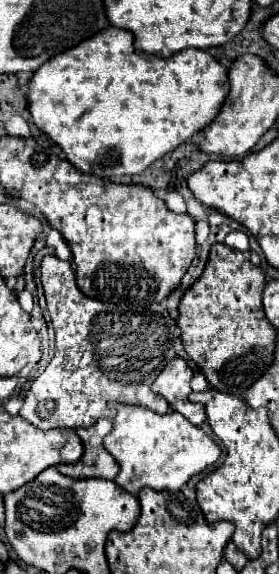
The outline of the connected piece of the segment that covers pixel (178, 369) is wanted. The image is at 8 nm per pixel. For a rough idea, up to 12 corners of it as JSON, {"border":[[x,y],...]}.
{"border":[[170,361],[150,389],[192,425],[202,425],[202,405],[188,403],[194,371]]}

